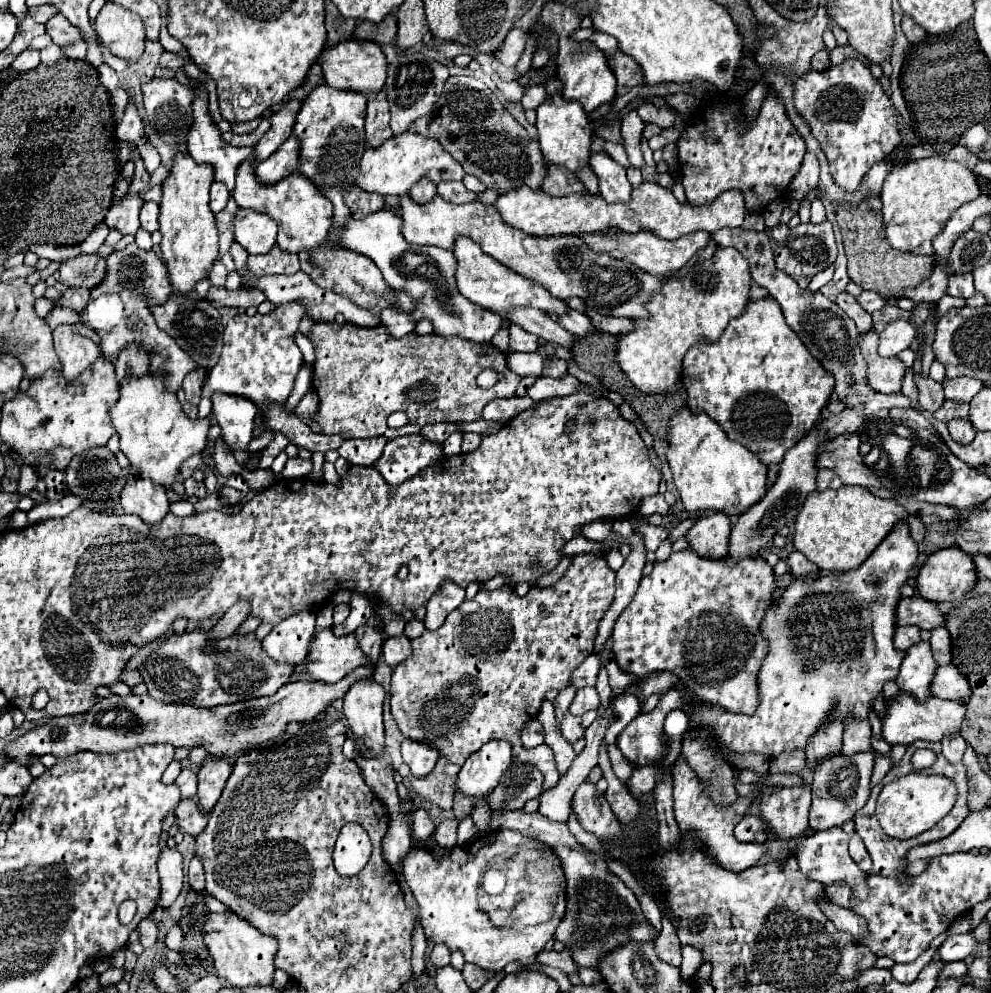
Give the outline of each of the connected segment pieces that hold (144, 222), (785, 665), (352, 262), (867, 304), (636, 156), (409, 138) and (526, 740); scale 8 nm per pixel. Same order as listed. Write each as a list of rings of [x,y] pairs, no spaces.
[[[145,201],[141,207],[141,227],[147,229],[149,233],[157,231],[157,227],[159,227],[157,215],[159,215],[159,205],[155,201]]]
[[[897,527],[897,531],[893,531],[893,535],[889,535],[889,539],[885,539],[885,543],[881,543],[881,547],[877,547],[877,551],[873,551],[873,555],[857,571],[833,573],[819,579],[793,579],[793,583],[783,589],[781,597],[769,603],[761,621],[761,635],[769,643],[769,653],[765,655],[765,661],[757,673],[759,705],[755,713],[741,715],[731,713],[719,705],[703,703],[689,689],[685,689],[683,683],[679,683],[661,695],[659,705],[651,713],[637,715],[637,719],[625,727],[617,739],[617,747],[621,749],[623,757],[635,767],[663,763],[667,755],[663,719],[671,709],[681,709],[683,701],[685,705],[691,705],[693,729],[705,731],[709,741],[715,743],[717,751],[731,751],[741,755],[759,753],[769,759],[775,759],[781,753],[793,753],[797,749],[805,751],[809,739],[831,721],[841,721],[843,725],[847,725],[851,717],[855,721],[865,721],[875,699],[883,693],[883,685],[897,679],[901,661],[905,657],[905,651],[893,647],[893,635],[897,629],[897,603],[901,601],[901,587],[909,581],[917,557],[917,543],[911,539],[909,529]]]
[[[321,245],[321,247],[315,247],[313,251],[301,251],[299,261],[301,261],[301,271],[305,271],[319,287],[339,293],[341,297],[349,299],[357,307],[367,309],[373,315],[379,315],[387,307],[389,309],[397,309],[393,305],[395,293],[385,283],[379,267],[369,257],[365,257],[361,253],[347,251],[347,249],[343,249],[343,251],[329,251],[329,247]]]
[[[861,291],[861,295],[857,297],[857,303],[859,303],[867,313],[879,311],[879,309],[885,305],[885,301],[887,301],[887,299],[883,299],[881,295],[871,293],[871,291]]]
[[[629,111],[625,117],[623,117],[623,123],[621,123],[621,135],[625,139],[625,151],[629,155],[629,161],[633,167],[639,167],[639,169],[645,169],[645,161],[643,161],[643,153],[639,149],[639,137],[641,137],[641,131],[643,131],[645,123],[643,119],[637,115],[637,111]]]
[[[405,131],[401,135],[393,135],[381,147],[365,151],[361,159],[361,173],[357,177],[357,185],[373,193],[403,197],[403,195],[409,195],[417,179],[427,177],[429,181],[437,185],[441,181],[461,181],[463,175],[465,171],[461,163],[457,163],[437,139],[417,135],[417,131]]]
[[[537,719],[529,721],[529,723],[523,727],[523,731],[521,731],[521,741],[523,741],[523,747],[525,747],[525,749],[533,749],[533,747],[541,745],[541,743],[545,741],[543,725],[541,725]]]

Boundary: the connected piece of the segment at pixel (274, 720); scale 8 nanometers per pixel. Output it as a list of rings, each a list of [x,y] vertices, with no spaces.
[[[363,625],[355,631],[361,651],[367,657],[367,665],[359,665],[349,671],[341,681],[327,685],[317,681],[289,681],[275,695],[257,697],[249,701],[239,701],[231,705],[219,705],[211,709],[183,705],[183,703],[161,703],[149,695],[129,695],[119,697],[113,695],[109,699],[101,699],[97,707],[85,711],[81,715],[69,717],[53,717],[41,727],[25,733],[17,741],[5,747],[5,755],[27,765],[27,757],[51,753],[55,757],[69,757],[77,751],[93,751],[93,753],[117,753],[125,749],[137,749],[143,745],[163,745],[171,743],[173,747],[203,747],[211,757],[231,759],[237,757],[261,743],[273,741],[287,731],[289,723],[295,721],[313,721],[319,713],[323,713],[333,701],[345,697],[349,687],[357,681],[371,679],[381,655],[381,635],[375,625]]]

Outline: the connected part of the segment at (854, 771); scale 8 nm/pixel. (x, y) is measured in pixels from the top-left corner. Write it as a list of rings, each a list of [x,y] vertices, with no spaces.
[[[857,753],[853,757],[835,755],[833,759],[821,763],[821,767],[815,767],[815,779],[811,785],[813,801],[811,801],[811,813],[809,813],[811,829],[825,831],[853,819],[855,813],[869,799],[871,771],[873,771],[873,757],[869,753]]]

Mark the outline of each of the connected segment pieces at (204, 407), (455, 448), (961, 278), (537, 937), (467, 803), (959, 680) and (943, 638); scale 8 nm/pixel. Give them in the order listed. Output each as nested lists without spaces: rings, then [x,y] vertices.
[[[293,301],[277,305],[267,315],[257,313],[249,317],[243,313],[229,319],[223,331],[221,357],[209,371],[203,385],[201,403],[197,405],[199,417],[207,417],[211,413],[211,395],[215,391],[251,399],[263,413],[269,411],[271,405],[285,405],[289,393],[293,391],[295,377],[303,367],[303,353],[295,345],[295,333],[299,331],[303,317],[309,317],[307,307],[301,301]]]
[[[453,433],[453,435],[447,437],[447,441],[443,443],[443,453],[445,453],[445,457],[461,455],[461,439],[463,439],[461,433]]]
[[[955,275],[953,279],[949,279],[949,295],[953,297],[963,297],[969,299],[975,295],[975,285],[973,285],[973,277],[971,275]]]
[[[491,831],[469,843],[467,847],[457,847],[443,859],[435,859],[425,849],[413,849],[403,861],[403,875],[419,903],[419,917],[425,935],[435,943],[447,943],[451,951],[463,951],[465,961],[491,971],[501,971],[507,963],[519,961],[523,965],[537,963],[537,955],[543,951],[545,943],[553,939],[553,931],[565,913],[565,895],[553,903],[553,915],[537,927],[525,927],[525,931],[501,931],[493,927],[489,917],[479,909],[477,889],[481,885],[481,871],[493,855],[509,851],[509,847],[537,847],[537,841],[525,839],[519,831]]]
[[[455,795],[455,803],[453,803],[453,813],[455,813],[455,819],[457,821],[463,821],[465,817],[469,817],[475,809],[475,803],[473,799],[465,799],[461,795]]]
[[[955,665],[939,667],[937,679],[933,681],[933,695],[941,699],[955,699],[955,701],[967,701],[971,697],[969,679],[961,675],[961,671]]]
[[[939,627],[937,631],[931,631],[931,649],[937,665],[949,665],[953,661],[949,631],[945,631],[943,627]]]

